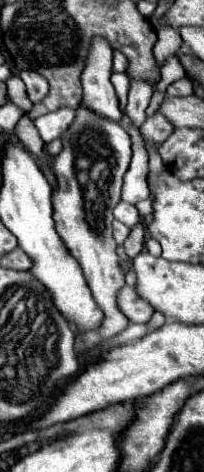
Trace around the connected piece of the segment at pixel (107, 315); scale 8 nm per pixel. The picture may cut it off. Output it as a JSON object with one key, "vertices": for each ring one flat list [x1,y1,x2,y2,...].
{"vertices":[[82,104,78,106,76,118,60,136,60,140,62,152,52,162,52,172,56,176,56,186,52,190,54,222,56,232,82,266,94,300,104,312,104,322,98,330,80,334,80,340,92,348,128,326,126,316,122,316,116,304,116,294,124,286,124,274,120,270,120,256,116,254,116,242,112,238,110,226,114,220,112,210,120,202,122,178,130,166,132,148,130,136,118,122,102,118]]}

